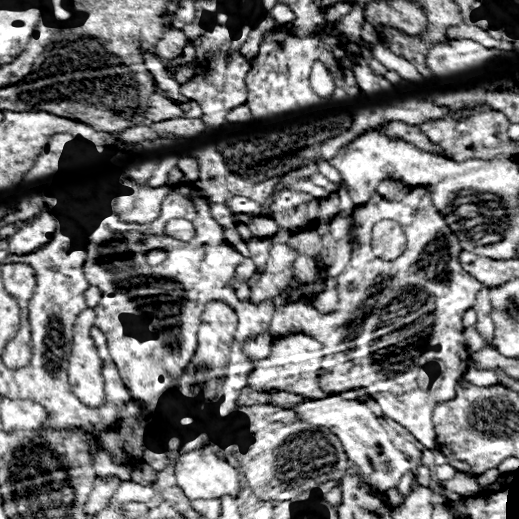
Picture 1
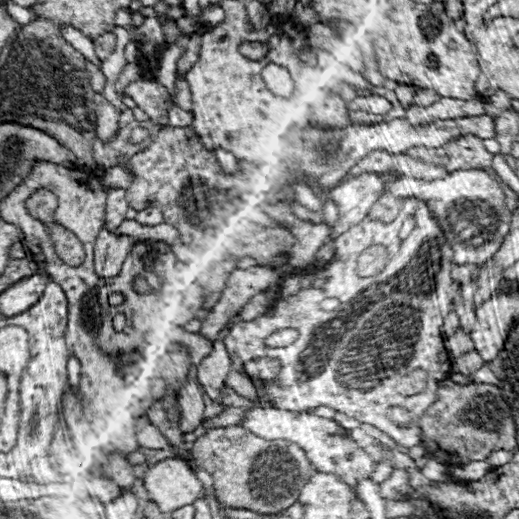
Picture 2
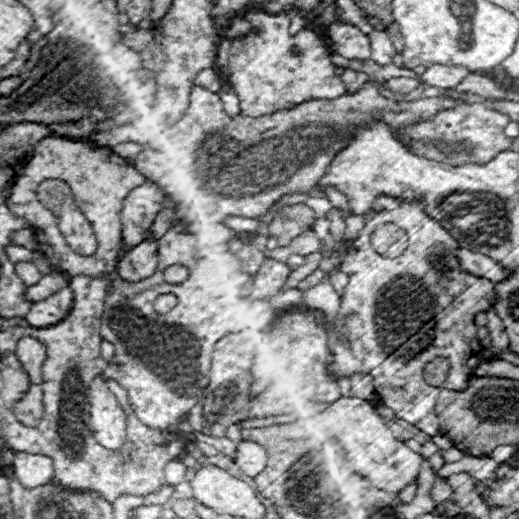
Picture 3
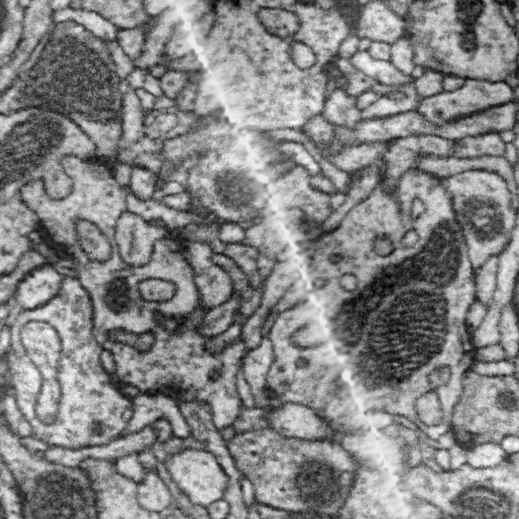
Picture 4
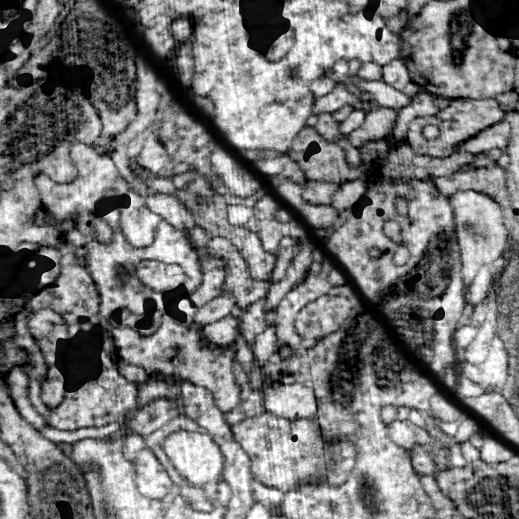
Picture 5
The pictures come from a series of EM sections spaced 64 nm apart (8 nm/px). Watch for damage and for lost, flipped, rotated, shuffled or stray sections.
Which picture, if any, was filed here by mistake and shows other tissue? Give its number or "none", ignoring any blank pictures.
none

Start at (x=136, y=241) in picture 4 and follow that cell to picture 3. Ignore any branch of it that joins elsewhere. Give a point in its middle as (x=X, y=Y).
(x=138, y=264)

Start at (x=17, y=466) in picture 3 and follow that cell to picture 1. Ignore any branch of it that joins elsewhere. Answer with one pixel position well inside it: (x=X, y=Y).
(x=13, y=415)

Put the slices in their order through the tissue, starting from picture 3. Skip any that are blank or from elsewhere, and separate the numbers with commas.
3, 1, 2, 4, 5

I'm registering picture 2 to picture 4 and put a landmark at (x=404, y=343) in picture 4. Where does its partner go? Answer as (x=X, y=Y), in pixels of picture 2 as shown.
(x=376, y=357)

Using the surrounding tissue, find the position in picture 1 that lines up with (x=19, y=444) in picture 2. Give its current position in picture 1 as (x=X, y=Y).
(x=40, y=361)

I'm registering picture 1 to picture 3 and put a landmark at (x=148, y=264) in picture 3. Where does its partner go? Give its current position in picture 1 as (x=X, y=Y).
(x=149, y=215)

